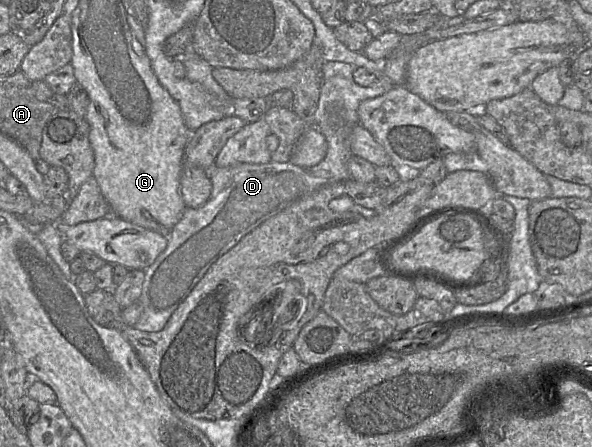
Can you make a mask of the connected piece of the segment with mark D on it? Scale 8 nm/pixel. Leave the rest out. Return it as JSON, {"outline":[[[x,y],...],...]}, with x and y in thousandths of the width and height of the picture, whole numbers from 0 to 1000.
{"outline":[[[549,139],[544,148],[546,188],[537,239],[532,253],[532,286],[549,306],[552,340],[549,353],[534,371],[510,376],[492,362],[449,367],[409,365],[390,374],[368,376],[361,369],[351,380],[358,409],[358,432],[351,450],[338,465],[314,465],[304,494],[291,512],[279,559],[248,597],[240,633],[235,673],[242,685],[236,714],[225,729],[245,743],[267,743],[277,734],[292,698],[314,669],[333,633],[343,622],[355,595],[375,570],[394,555],[414,526],[426,519],[444,497],[481,470],[519,434],[554,412],[591,400],[588,360],[595,349],[590,329],[593,289],[606,275],[605,239],[623,221],[645,215],[667,195],[664,183],[647,163],[645,143],[635,145],[632,161],[637,181],[625,195],[611,195],[596,177],[600,150],[581,139]]]}

